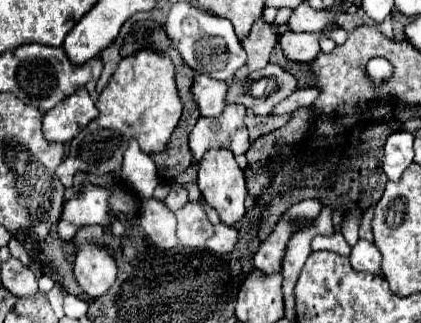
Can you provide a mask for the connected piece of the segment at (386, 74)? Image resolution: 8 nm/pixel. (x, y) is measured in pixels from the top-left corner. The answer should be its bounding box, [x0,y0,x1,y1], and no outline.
[366,57,392,89]

